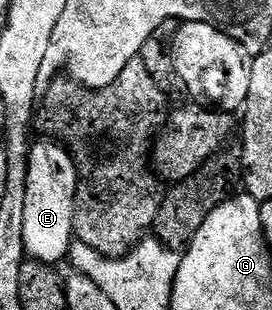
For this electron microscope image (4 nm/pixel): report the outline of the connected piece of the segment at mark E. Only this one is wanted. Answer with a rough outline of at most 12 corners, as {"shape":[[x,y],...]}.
{"shape":[[66,146],[27,157],[26,257],[59,264],[75,238],[79,173]]}

